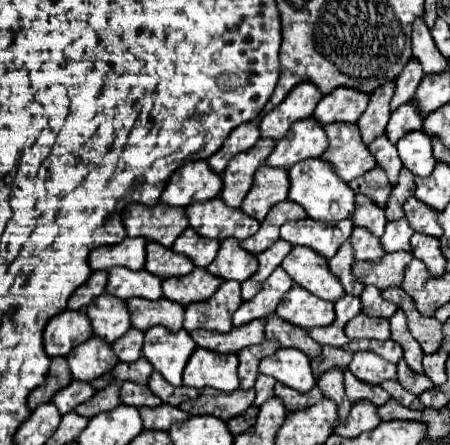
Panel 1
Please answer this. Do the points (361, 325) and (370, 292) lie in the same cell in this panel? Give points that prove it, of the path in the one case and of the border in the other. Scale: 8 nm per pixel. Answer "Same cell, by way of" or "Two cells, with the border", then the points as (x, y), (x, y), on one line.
Two cells, with the border (361, 313), (364, 313), (365, 315), (368, 315), (372, 318), (383, 318), (390, 320)

